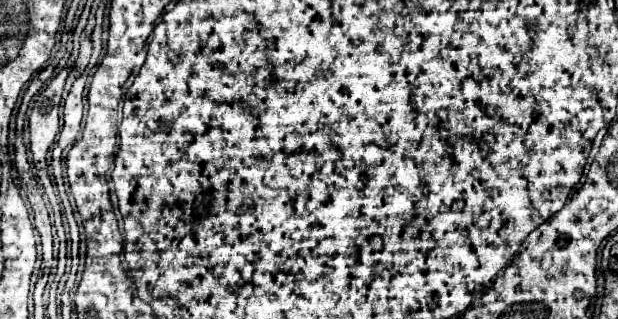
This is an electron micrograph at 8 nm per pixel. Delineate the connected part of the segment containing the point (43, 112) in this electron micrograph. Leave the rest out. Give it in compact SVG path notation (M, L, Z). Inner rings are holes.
M64 75L56 77L34 97L34 107L28 119L28 131L30 131L30 151L38 171L48 169L46 157L58 133L58 107L62 99L64 81L66 81Z

